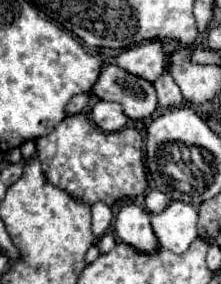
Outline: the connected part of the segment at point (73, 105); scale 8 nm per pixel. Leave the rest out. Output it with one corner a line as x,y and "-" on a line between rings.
84,92
84,94
78,94
76,98
70,100
70,104
68,104
68,108
66,108
68,114
78,114
78,112
82,112
82,108
84,108
90,100
92,100
90,94
86,94
86,92

